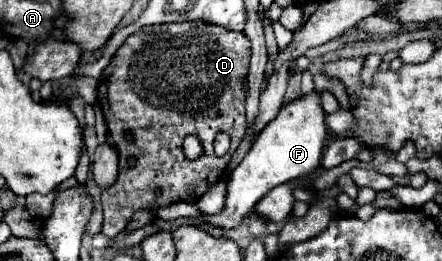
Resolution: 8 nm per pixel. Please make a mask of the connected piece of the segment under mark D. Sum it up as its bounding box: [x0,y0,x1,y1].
[97,21,251,239]

